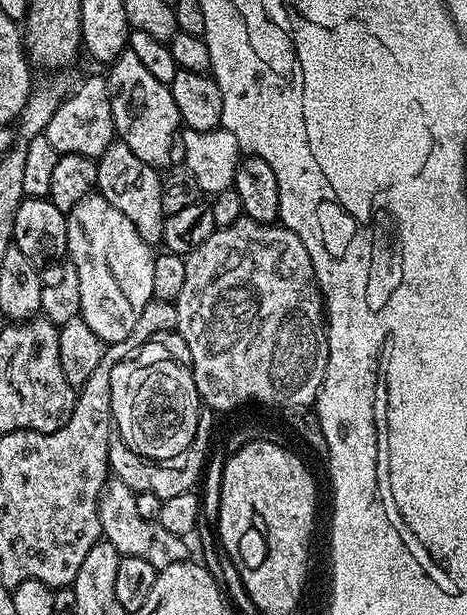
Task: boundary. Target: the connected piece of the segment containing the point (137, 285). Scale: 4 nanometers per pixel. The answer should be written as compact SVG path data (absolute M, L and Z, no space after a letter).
M93 192L82 196L74 208L67 211L68 227L66 236L68 237L67 257L78 268L78 288L82 292L80 297L80 317L90 324L90 329L95 332L105 344L111 344L118 340L126 340L130 336L130 331L134 328L134 323L138 321L138 316L142 316L142 308L153 301L154 292L154 250L149 243L138 236L138 230L110 200L106 200L99 194Z

